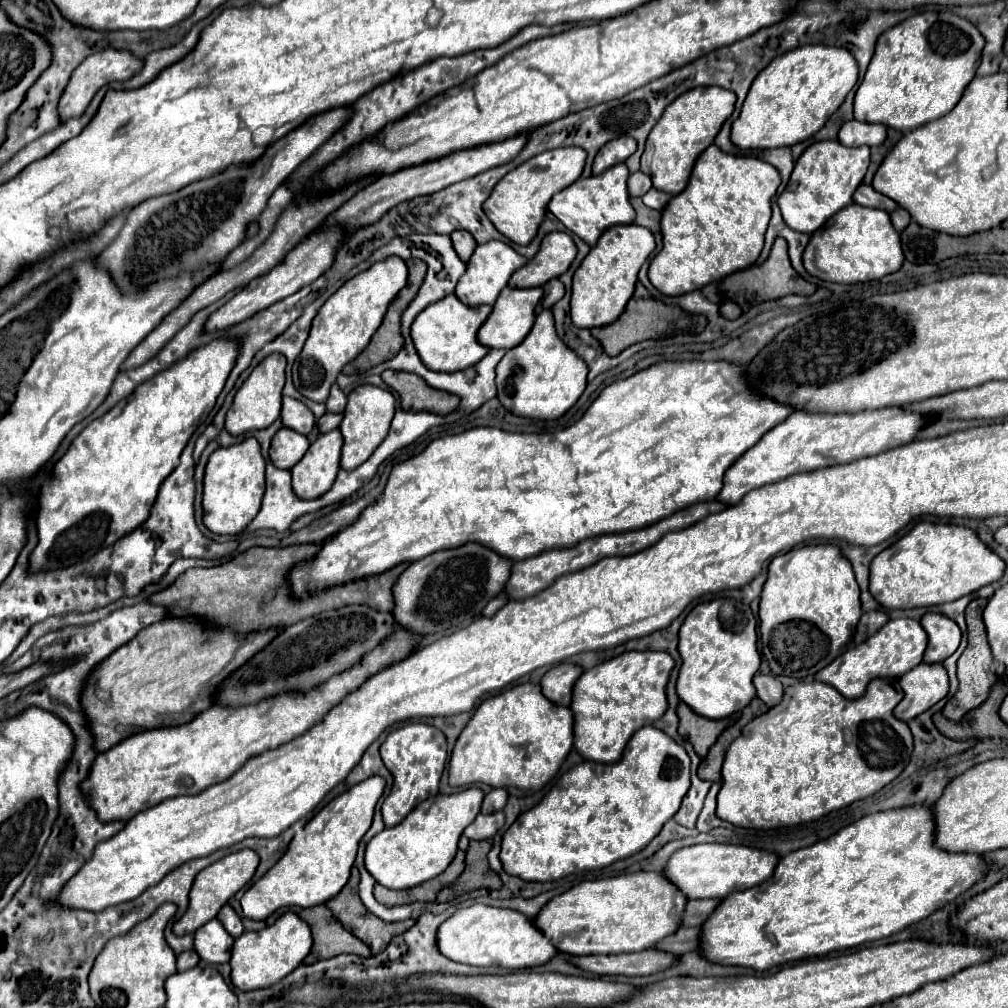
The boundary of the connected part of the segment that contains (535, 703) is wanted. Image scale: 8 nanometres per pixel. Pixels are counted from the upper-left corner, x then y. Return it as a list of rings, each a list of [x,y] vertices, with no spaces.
[[[515,685],[485,699],[461,731],[449,761],[449,785],[487,783],[503,787],[513,797],[541,791],[559,771],[573,749],[575,717],[569,707],[549,703],[539,685]]]

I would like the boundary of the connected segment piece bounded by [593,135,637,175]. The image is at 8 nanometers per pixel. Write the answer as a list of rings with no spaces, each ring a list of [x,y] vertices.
[[[627,135],[625,137],[617,137],[617,139],[605,143],[599,149],[597,157],[595,157],[593,175],[599,175],[599,173],[603,173],[605,169],[609,169],[609,167],[613,167],[617,163],[623,163],[629,155],[635,153],[635,149],[637,149],[635,139],[633,137],[627,137]]]

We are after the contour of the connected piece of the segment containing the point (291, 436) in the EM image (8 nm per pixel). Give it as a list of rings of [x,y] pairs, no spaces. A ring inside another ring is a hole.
[[[283,427],[275,433],[269,449],[269,457],[279,469],[293,469],[309,449],[309,441],[305,435]]]

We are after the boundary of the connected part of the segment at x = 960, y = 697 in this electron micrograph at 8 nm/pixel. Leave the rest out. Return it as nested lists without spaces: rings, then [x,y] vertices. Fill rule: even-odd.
[[[973,599],[967,609],[965,609],[965,619],[967,619],[967,649],[963,651],[963,655],[957,661],[957,677],[959,677],[959,691],[953,695],[953,699],[947,701],[947,705],[943,707],[943,715],[951,721],[961,721],[963,715],[975,707],[979,707],[989,691],[991,685],[1005,673],[1005,667],[995,661],[989,643],[987,643],[987,633],[985,633],[985,625],[983,625],[983,611],[987,607],[987,599]]]

